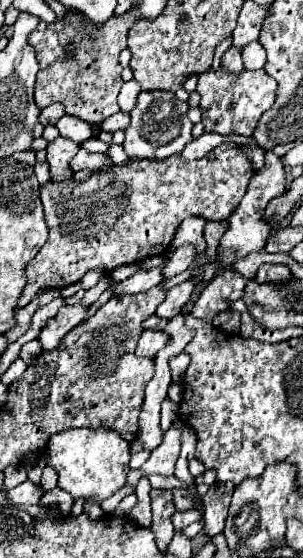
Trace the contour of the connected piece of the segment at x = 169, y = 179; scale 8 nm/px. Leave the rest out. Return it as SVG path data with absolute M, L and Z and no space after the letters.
M227 142L191 162L181 156L165 160L129 158L121 166L91 174L87 180L49 180L41 186L49 240L27 266L27 286L17 308L25 308L41 290L79 282L87 270L111 272L123 264L163 256L187 216L203 216L215 222L229 218L245 196L251 176L249 158Z

